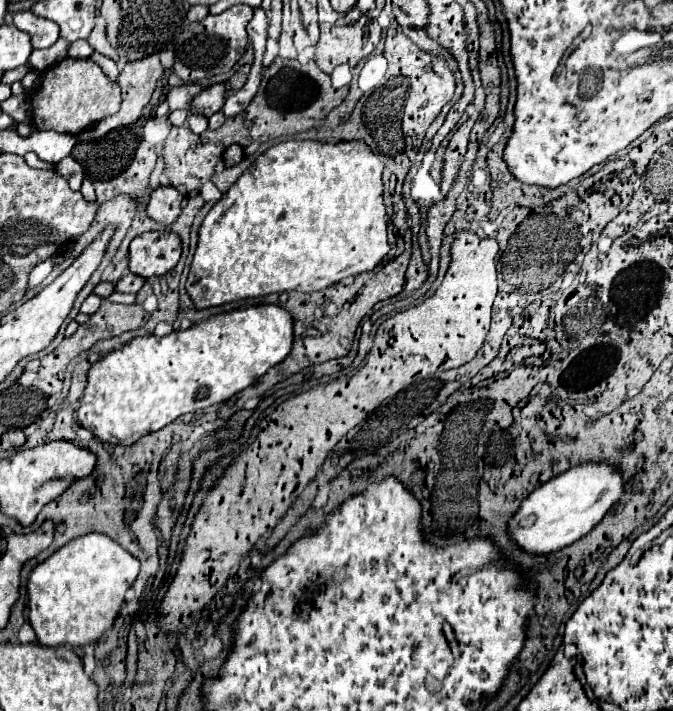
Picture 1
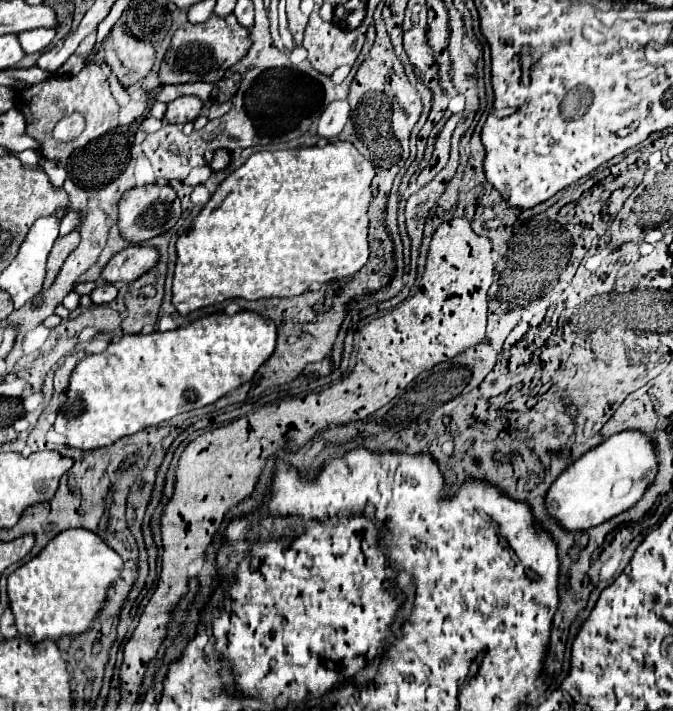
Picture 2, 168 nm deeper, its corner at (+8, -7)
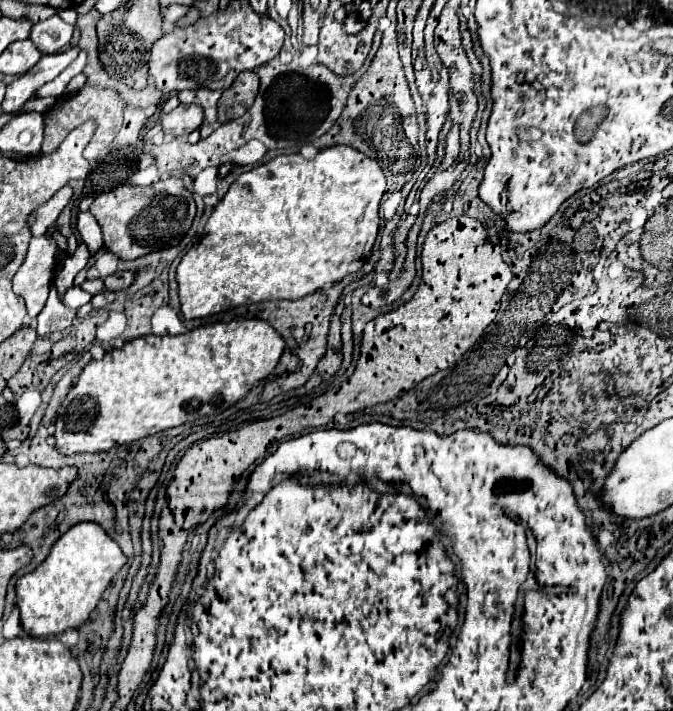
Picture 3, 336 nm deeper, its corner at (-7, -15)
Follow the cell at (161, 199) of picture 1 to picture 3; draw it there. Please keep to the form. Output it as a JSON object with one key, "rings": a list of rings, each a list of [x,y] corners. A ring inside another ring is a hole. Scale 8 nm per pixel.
{"rings":[[[167,177],[149,187],[123,185],[109,193],[101,193],[91,207],[91,213],[101,225],[107,249],[127,261],[177,245],[195,219],[195,201],[181,179]]]}

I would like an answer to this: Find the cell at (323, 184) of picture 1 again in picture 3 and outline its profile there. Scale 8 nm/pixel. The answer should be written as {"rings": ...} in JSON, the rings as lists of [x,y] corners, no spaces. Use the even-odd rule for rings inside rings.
{"rings":[[[347,145],[323,149],[315,159],[305,159],[301,153],[277,155],[243,173],[213,209],[205,237],[183,255],[177,267],[183,317],[203,319],[259,301],[297,301],[357,273],[373,251],[379,233],[379,201],[385,191],[387,177],[379,163]]]}

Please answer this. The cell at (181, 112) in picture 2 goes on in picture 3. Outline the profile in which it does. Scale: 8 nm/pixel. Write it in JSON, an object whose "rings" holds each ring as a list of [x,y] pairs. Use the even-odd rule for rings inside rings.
{"rings":[[[179,105],[163,119],[163,131],[169,135],[183,135],[199,129],[205,121],[203,109],[197,105]]]}

